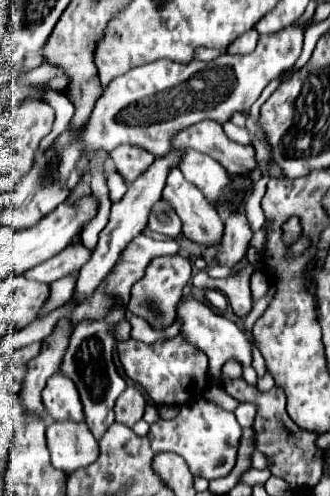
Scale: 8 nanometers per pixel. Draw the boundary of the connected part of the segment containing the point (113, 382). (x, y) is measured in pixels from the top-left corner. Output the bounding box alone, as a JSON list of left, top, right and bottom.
[60,308,126,440]

